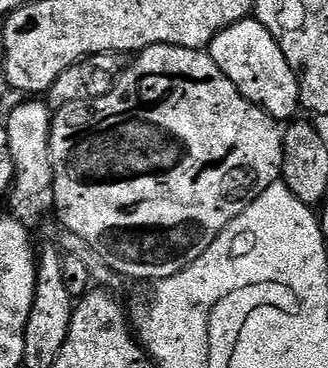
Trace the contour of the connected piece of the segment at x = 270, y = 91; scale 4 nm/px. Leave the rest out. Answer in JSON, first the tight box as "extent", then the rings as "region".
{"extent":[208,19,299,121],"region":[[[241,19],[221,31],[210,42],[208,53],[212,61],[216,61],[220,73],[236,85],[238,92],[257,107],[264,108],[273,119],[290,121],[299,114],[298,82],[294,71],[288,65],[280,45],[276,45],[276,37],[272,37],[272,33],[268,33],[268,29],[264,29],[257,19]]]}

